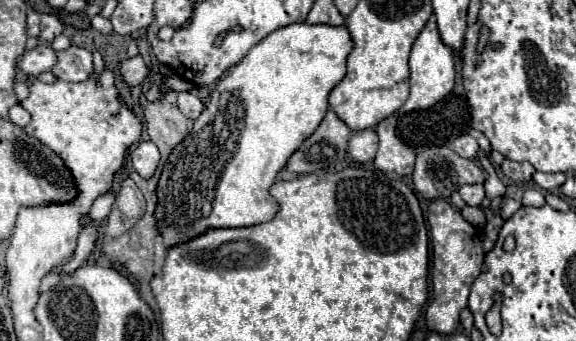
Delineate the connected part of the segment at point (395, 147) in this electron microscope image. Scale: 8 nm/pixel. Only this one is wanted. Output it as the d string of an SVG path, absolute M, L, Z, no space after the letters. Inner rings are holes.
M387 118L377 126L379 150L375 156L375 166L383 172L395 172L399 176L409 176L413 172L415 154L395 136L395 118Z

